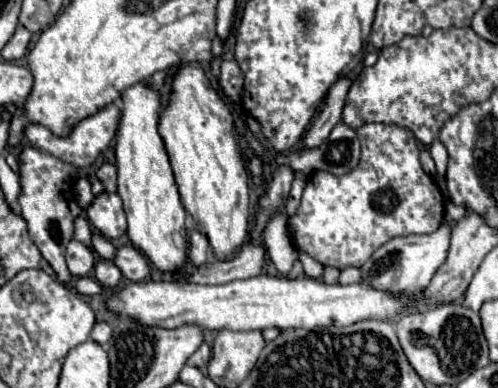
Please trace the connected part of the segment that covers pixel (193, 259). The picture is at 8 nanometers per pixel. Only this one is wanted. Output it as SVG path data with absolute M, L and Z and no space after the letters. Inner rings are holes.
M192 231L192 235L190 235L190 251L188 251L190 263L192 263L194 267L204 265L206 259L208 259L208 251L210 251L208 239L206 239L200 231Z

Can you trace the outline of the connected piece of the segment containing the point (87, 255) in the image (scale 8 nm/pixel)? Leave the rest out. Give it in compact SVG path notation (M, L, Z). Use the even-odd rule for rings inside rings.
M70 241L68 249L66 249L66 263L68 263L68 271L74 277L84 277L92 271L94 267L94 255L92 249L82 245L80 241Z

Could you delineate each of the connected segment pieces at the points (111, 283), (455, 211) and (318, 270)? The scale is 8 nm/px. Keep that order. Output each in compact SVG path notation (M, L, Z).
M98 261L94 267L94 275L104 287L110 287L110 289L114 289L122 279L120 269L112 261Z
M452 201L446 203L446 221L458 221L466 213L464 205L454 205Z
M300 253L300 261L302 261L302 265L304 265L304 273L308 275L308 277L320 277L322 275L322 265L318 263L318 261L314 261L310 255L306 255L306 253Z

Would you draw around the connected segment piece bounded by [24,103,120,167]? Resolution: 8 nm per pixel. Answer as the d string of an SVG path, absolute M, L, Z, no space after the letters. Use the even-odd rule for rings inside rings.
M110 103L110 105L102 107L102 109L98 109L92 117L86 117L86 119L78 121L66 137L56 137L48 127L34 125L34 123L24 127L24 135L26 135L26 139L28 139L36 149L42 149L42 151L46 151L46 153L50 153L50 155L54 155L54 157L58 157L58 159L70 163L70 165L88 167L88 165L92 165L92 163L98 159L98 155L112 143L112 139L114 139L114 135L116 135L118 119L120 119L120 109L118 109L114 103Z

